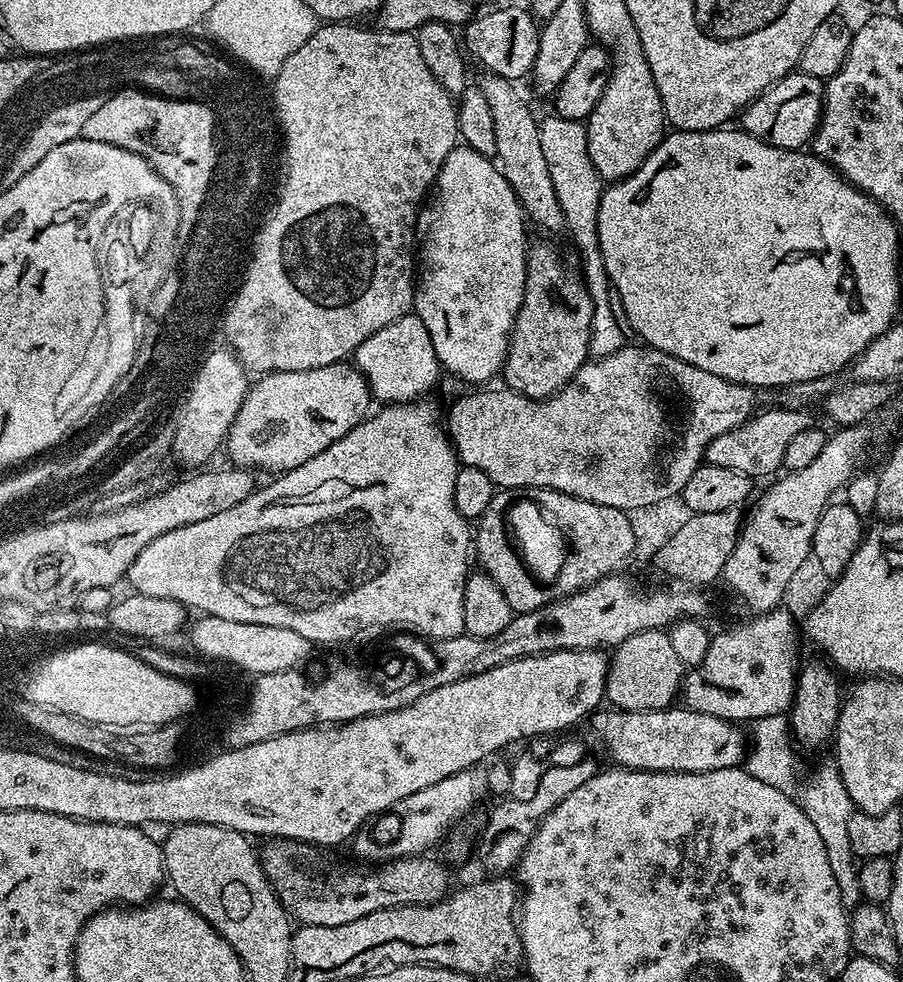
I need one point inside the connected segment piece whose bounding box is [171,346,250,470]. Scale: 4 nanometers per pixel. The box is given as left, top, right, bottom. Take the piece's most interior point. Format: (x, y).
(203, 427)

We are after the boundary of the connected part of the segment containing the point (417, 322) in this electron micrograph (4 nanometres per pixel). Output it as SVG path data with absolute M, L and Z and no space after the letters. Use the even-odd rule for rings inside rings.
M409 314L390 322L390 326L382 326L378 334L370 334L362 346L354 354L354 366L364 376L368 383L368 389L371 390L373 397L385 405L390 404L411 404L419 401L442 377L442 369L438 362L438 354L434 354L434 342L430 342L430 334L426 331L426 326L422 318L414 314Z

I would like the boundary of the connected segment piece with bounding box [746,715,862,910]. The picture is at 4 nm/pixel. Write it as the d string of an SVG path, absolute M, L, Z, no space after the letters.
M787 715L767 716L755 721L751 728L746 770L754 778L758 778L758 782L766 782L766 786L782 790L782 794L790 797L806 814L806 818L814 822L814 827L822 838L822 846L826 846L826 859L830 862L830 870L834 873L834 882L838 886L842 902L845 908L855 909L862 900L858 882L860 870L858 857L850 846L850 833L846 830L846 826L850 826L854 805L850 794L846 794L846 786L835 763L828 762L821 768L814 769L809 776L804 776L804 768L796 757L797 749L790 735L790 720Z

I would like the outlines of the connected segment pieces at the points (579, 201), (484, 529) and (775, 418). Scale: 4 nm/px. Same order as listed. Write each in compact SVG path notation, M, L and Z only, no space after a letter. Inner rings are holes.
M555 114L539 121L542 142L542 156L546 158L549 176L553 179L554 193L561 203L567 224L567 235L572 235L576 248L580 251L580 260L584 263L582 279L588 287L588 293L594 306L594 322L590 322L589 357L609 356L626 346L624 340L625 325L618 315L614 303L614 289L608 281L606 266L602 262L603 250L598 246L598 208L606 184L600 179L594 162L590 162L588 129L581 121L567 120ZM621 324L621 325L620 325Z
M493 498L487 510L475 521L474 560L480 563L477 565L486 575L494 574L492 581L500 587L502 594L506 594L506 602L510 602L513 613L538 610L546 602L546 592L544 596L540 580L528 572L509 533L508 508L513 499L501 498Z
M772 406L767 410L757 411L744 424L734 430L726 430L726 434L718 434L714 442L704 452L704 460L714 466L729 468L749 478L768 476L771 472L779 473L784 468L786 446L802 430L813 427L814 420L807 416L807 411L787 406Z

